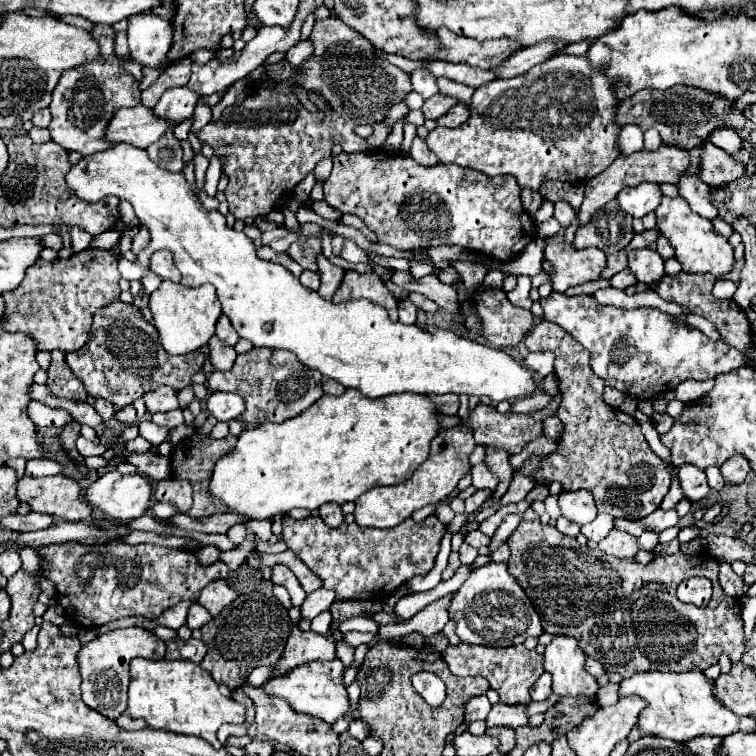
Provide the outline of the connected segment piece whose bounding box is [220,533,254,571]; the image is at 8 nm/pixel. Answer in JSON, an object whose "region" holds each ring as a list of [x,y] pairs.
{"region":[[[248,533],[246,535],[246,541],[242,543],[242,545],[238,545],[236,549],[230,549],[230,551],[222,551],[220,553],[220,561],[224,561],[226,565],[228,565],[228,569],[238,569],[242,563],[244,563],[244,559],[254,551],[254,533]]]}

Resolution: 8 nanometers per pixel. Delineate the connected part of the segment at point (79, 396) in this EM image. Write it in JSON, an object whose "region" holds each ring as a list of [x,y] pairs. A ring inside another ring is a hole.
{"region":[[[58,351],[52,353],[52,363],[48,367],[48,383],[46,385],[54,397],[64,397],[64,399],[72,399],[72,401],[86,399],[84,385],[68,369],[68,365],[64,361],[64,353],[58,353]]]}

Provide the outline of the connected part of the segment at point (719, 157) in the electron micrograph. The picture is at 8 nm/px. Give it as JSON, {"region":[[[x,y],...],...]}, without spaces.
{"region":[[[704,141],[700,145],[700,165],[698,165],[698,177],[708,183],[722,187],[738,177],[744,175],[744,167],[734,161],[726,151],[712,145],[710,141]]]}

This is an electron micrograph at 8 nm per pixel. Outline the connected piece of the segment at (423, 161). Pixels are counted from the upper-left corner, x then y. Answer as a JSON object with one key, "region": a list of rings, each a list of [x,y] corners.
{"region":[[[416,137],[414,143],[412,143],[412,157],[414,157],[420,165],[428,165],[428,167],[440,163],[438,157],[436,157],[428,147],[426,147],[424,139],[420,139],[420,137]]]}

